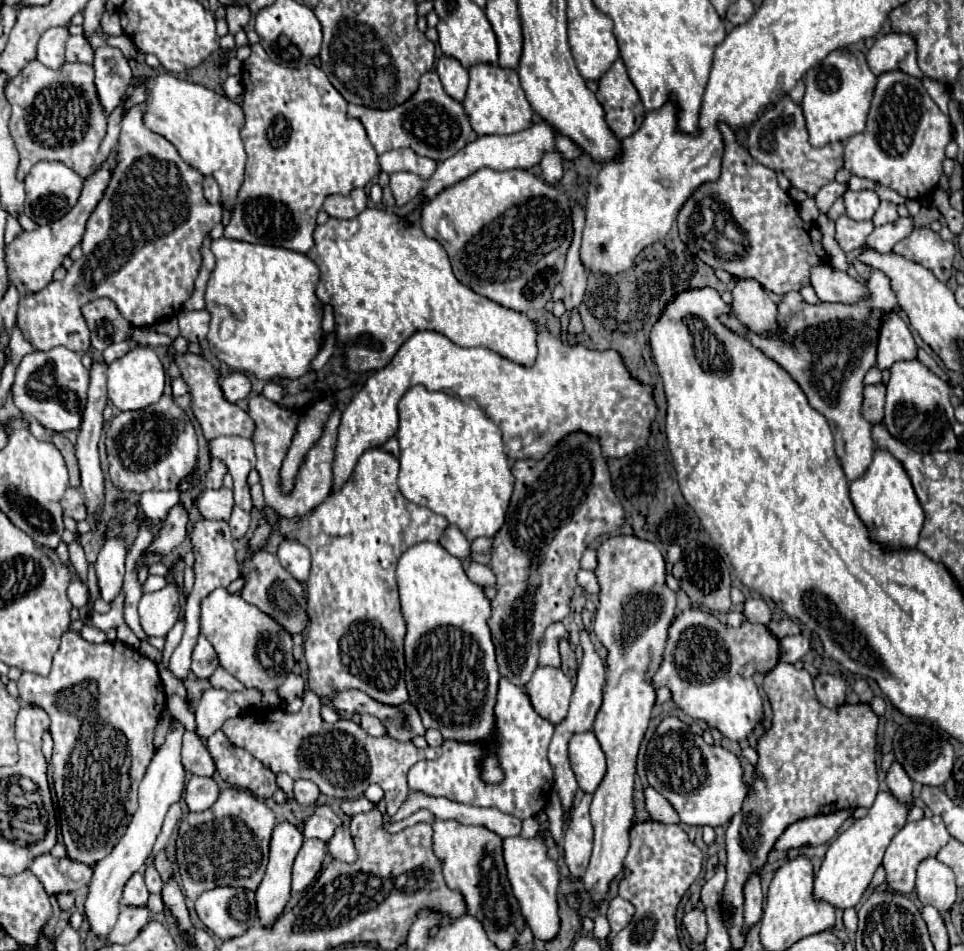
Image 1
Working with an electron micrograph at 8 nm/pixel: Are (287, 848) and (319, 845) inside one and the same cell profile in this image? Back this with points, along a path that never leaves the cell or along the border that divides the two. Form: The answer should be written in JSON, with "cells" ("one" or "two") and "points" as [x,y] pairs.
{"cells":"two","points":[[292,892],[292,867],[295,858],[297,857],[297,854],[299,853],[299,850],[301,849],[301,846],[303,846],[303,842],[306,839]]}

